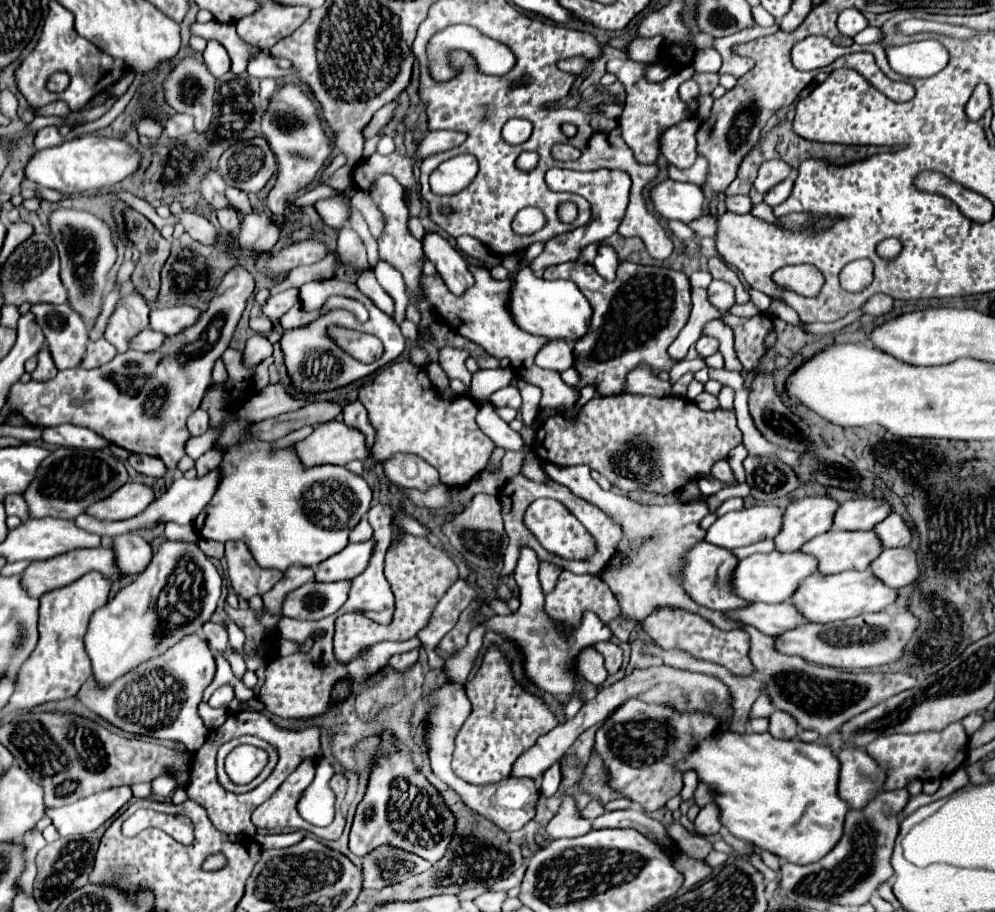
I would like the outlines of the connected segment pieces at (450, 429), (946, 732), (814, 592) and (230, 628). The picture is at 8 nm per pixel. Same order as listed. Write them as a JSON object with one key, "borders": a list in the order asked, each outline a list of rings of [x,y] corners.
{"borders":[[[[405,359],[383,367],[377,373],[377,377],[373,379],[373,383],[365,385],[359,391],[359,401],[365,405],[365,409],[371,417],[371,425],[375,427],[373,459],[377,463],[385,463],[391,455],[397,455],[397,453],[413,453],[413,455],[419,455],[421,459],[425,459],[429,465],[433,465],[439,471],[441,481],[447,487],[460,487],[469,483],[485,469],[489,455],[495,449],[495,443],[475,423],[479,403],[469,395],[459,395],[451,401],[439,399],[427,371],[423,367],[417,367],[409,361],[405,361]]],[[[961,721],[947,725],[943,731],[919,733],[919,735],[879,735],[875,743],[867,745],[867,753],[873,755],[887,769],[885,789],[901,789],[909,779],[939,779],[947,777],[967,759],[969,736]]],[[[870,565],[865,571],[849,569],[835,575],[823,575],[813,573],[805,579],[805,583],[795,591],[791,597],[791,603],[805,615],[811,623],[831,623],[831,621],[843,621],[849,617],[859,617],[863,613],[875,613],[883,611],[885,607],[893,605],[897,599],[897,591],[887,587],[881,579],[873,575]]],[[[227,621],[227,633],[229,633],[229,645],[231,645],[233,649],[241,651],[241,649],[243,649],[243,641],[245,641],[245,637],[241,635],[239,627],[237,627],[233,621]]]]}

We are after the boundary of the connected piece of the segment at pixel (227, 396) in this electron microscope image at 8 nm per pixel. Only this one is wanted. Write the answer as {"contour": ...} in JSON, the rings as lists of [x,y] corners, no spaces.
{"contour":[[[231,347],[223,353],[223,361],[225,361],[229,379],[206,391],[200,405],[209,414],[211,427],[221,429],[221,435],[215,441],[213,449],[223,453],[221,465],[219,465],[219,469],[223,471],[223,479],[219,479],[219,487],[215,489],[215,495],[211,497],[207,507],[197,515],[197,519],[193,521],[193,527],[197,535],[203,539],[211,539],[219,543],[227,543],[227,541],[247,543],[247,547],[255,555],[255,561],[261,567],[273,567],[273,569],[285,571],[291,565],[303,565],[303,567],[315,569],[321,561],[325,561],[327,557],[347,547],[349,531],[361,521],[361,517],[371,507],[371,489],[361,475],[351,473],[347,467],[339,467],[339,465],[303,467],[301,459],[295,455],[295,445],[287,445],[283,449],[273,451],[271,443],[255,439],[249,431],[251,423],[233,417],[235,407],[231,407],[247,397],[255,369],[245,367],[243,353]]]}

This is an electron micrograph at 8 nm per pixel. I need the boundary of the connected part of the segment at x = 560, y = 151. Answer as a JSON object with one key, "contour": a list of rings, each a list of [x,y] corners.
{"contour":[[[555,145],[553,147],[553,157],[557,161],[573,161],[573,159],[581,157],[581,151],[575,149],[573,145]]]}

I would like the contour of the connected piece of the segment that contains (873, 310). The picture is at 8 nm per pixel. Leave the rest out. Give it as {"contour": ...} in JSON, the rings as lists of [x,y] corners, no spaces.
{"contour":[[[873,295],[865,305],[863,305],[863,311],[869,313],[869,315],[885,315],[885,313],[891,313],[893,311],[893,297],[889,295]]]}

